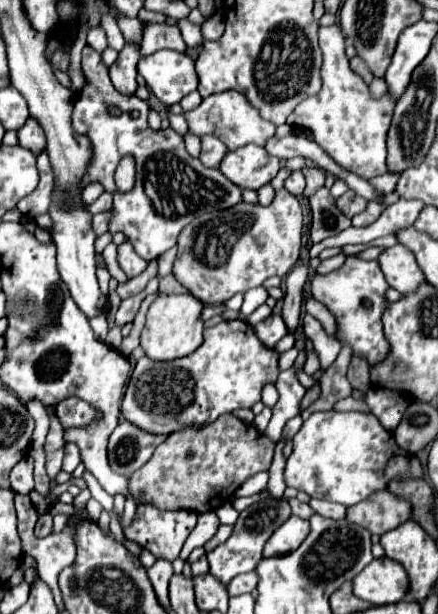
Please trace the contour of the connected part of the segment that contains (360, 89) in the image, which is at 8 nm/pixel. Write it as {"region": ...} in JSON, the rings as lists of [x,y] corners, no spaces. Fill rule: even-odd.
{"region":[[[339,25],[321,27],[319,45],[323,51],[323,69],[321,69],[323,89],[317,95],[307,97],[303,103],[299,103],[295,111],[289,115],[287,123],[291,127],[309,129],[315,141],[333,159],[337,159],[339,165],[357,173],[359,177],[371,179],[387,173],[385,141],[387,141],[387,131],[391,125],[393,107],[397,105],[397,99],[393,99],[389,93],[385,93],[379,99],[371,97],[369,85],[349,65],[349,59],[345,55],[345,45],[343,45],[343,33]]]}

